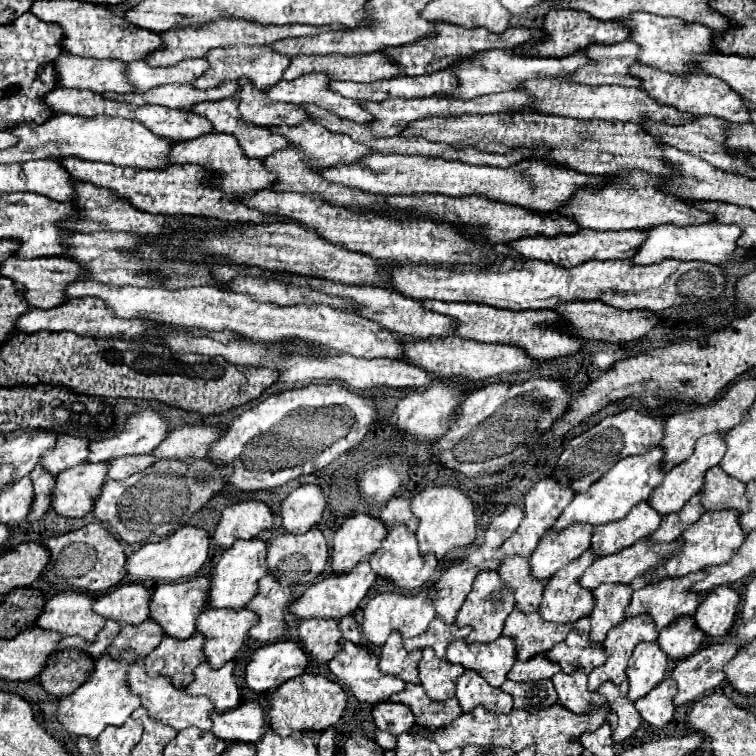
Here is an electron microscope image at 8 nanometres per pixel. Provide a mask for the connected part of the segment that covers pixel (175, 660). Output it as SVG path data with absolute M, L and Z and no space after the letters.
M164 636L160 646L146 656L146 664L152 664L156 658L162 658L164 668L160 674L170 678L174 688L186 688L192 682L192 670L204 662L204 656L200 652L202 644L204 640L200 640L200 636L190 636L186 640Z

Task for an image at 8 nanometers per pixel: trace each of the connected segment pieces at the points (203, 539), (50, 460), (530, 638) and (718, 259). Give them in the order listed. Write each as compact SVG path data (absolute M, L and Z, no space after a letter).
M182 526L172 536L164 538L164 540L160 540L156 544L148 542L138 552L128 556L126 570L128 570L128 576L134 582L142 582L142 584L186 580L186 578L192 578L202 568L202 564L204 564L204 560L208 556L208 548L210 548L210 538L202 528Z
M60 434L56 440L56 448L46 452L40 460L40 466L50 474L58 474L70 466L78 466L88 456L88 440L80 436Z
M516 608L510 612L510 616L504 622L502 636L508 636L514 640L516 646L516 660L530 660L538 654L548 652L554 644L562 642L568 634L572 624L548 624L546 620L540 620L538 612L522 614L516 612Z
M720 222L712 224L700 224L700 226L672 226L662 224L660 228L648 230L648 240L638 248L638 254L634 256L636 264L654 264L666 258L674 260L704 260L710 264L726 266L734 258L736 242L742 236L742 230L738 226L726 226Z

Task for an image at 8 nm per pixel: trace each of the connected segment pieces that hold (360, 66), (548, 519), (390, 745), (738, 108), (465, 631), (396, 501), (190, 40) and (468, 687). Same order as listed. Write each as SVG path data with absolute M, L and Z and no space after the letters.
M384 52L372 56L294 56L284 80L296 80L312 72L328 72L334 80L376 82L402 76L402 68Z
M552 476L536 482L534 488L524 498L524 518L522 518L518 530L498 548L496 560L502 560L506 556L530 558L530 554L536 550L536 546L542 540L542 536L546 534L546 530L550 530L554 526L556 518L562 514L562 510L570 504L572 498L574 498L574 492L570 488L566 488L564 484L560 484L558 480L552 480Z
M376 729L374 733L375 741L385 750L394 750L396 747L397 738L396 736Z
M638 64L638 78L644 82L644 90L654 100L660 100L662 104L680 108L682 112L690 112L694 116L726 118L728 122L738 122L738 124L750 122L750 112L748 112L748 106L744 104L742 96L716 76L708 76L708 74L700 74L700 72L696 72L696 76L672 76L672 74L660 72L652 66Z
M434 618L434 620L430 622L430 626L428 626L426 632L422 632L422 634L418 634L418 636L414 636L414 638L404 640L404 648L406 648L408 652L432 648L438 658L444 658L444 652L446 652L448 644L454 642L454 640L466 638L468 634L470 634L470 628L468 628L468 626L458 628L456 624L444 624L444 620Z
M392 498L382 514L380 514L380 522L386 526L386 528L392 528L396 524L404 524L410 532L416 531L416 518L412 516L410 512L410 500L408 498Z
M220 20L220 24L208 24L208 28L182 28L180 32L162 32L164 40L168 40L168 48L164 52L156 52L156 56L148 56L148 64L152 66L174 66L186 58L204 58L212 48L226 48L226 46L270 46L284 38L298 38L298 36L314 36L328 30L344 30L340 24L330 26L272 26L260 28L260 24L244 24L244 20Z
M464 672L456 678L456 698L464 712L470 712L476 706L484 706L488 712L510 714L512 696L500 688L488 686L488 682L478 672Z

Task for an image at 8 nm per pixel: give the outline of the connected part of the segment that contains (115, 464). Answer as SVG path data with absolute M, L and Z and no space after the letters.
M144 454L144 456L124 456L124 458L116 458L110 464L108 468L108 478L114 480L114 478L128 478L130 474L136 474L144 468L148 468L156 458L150 456L150 454Z

